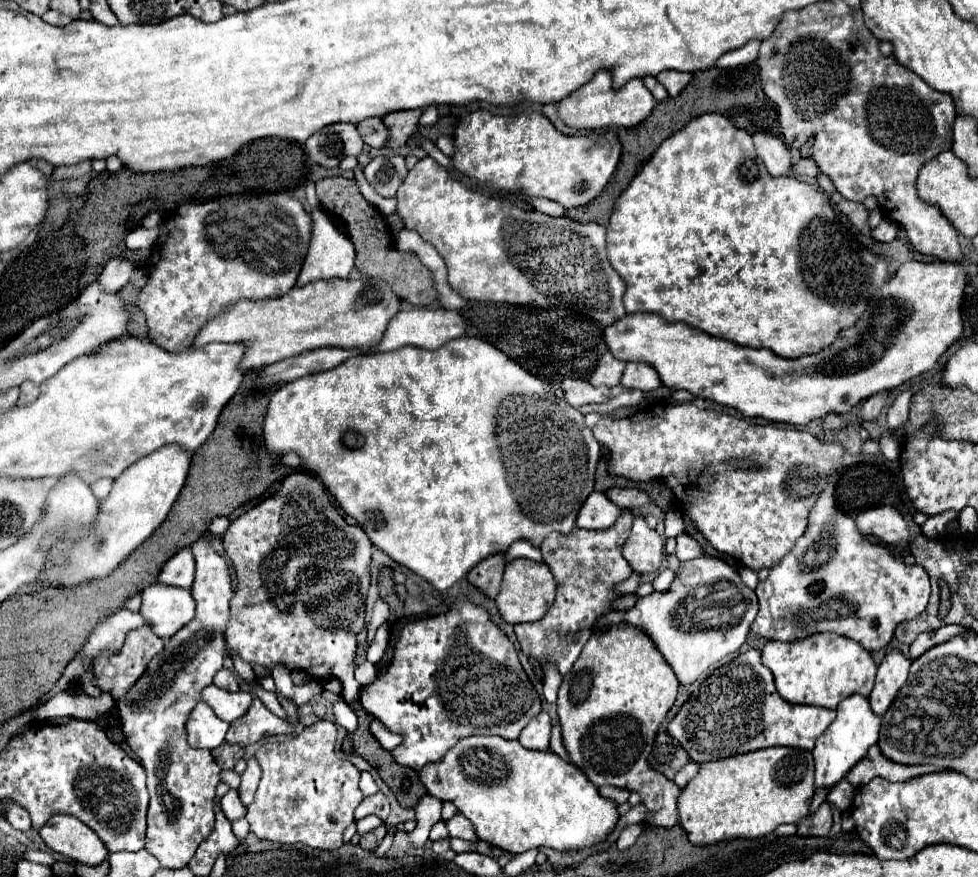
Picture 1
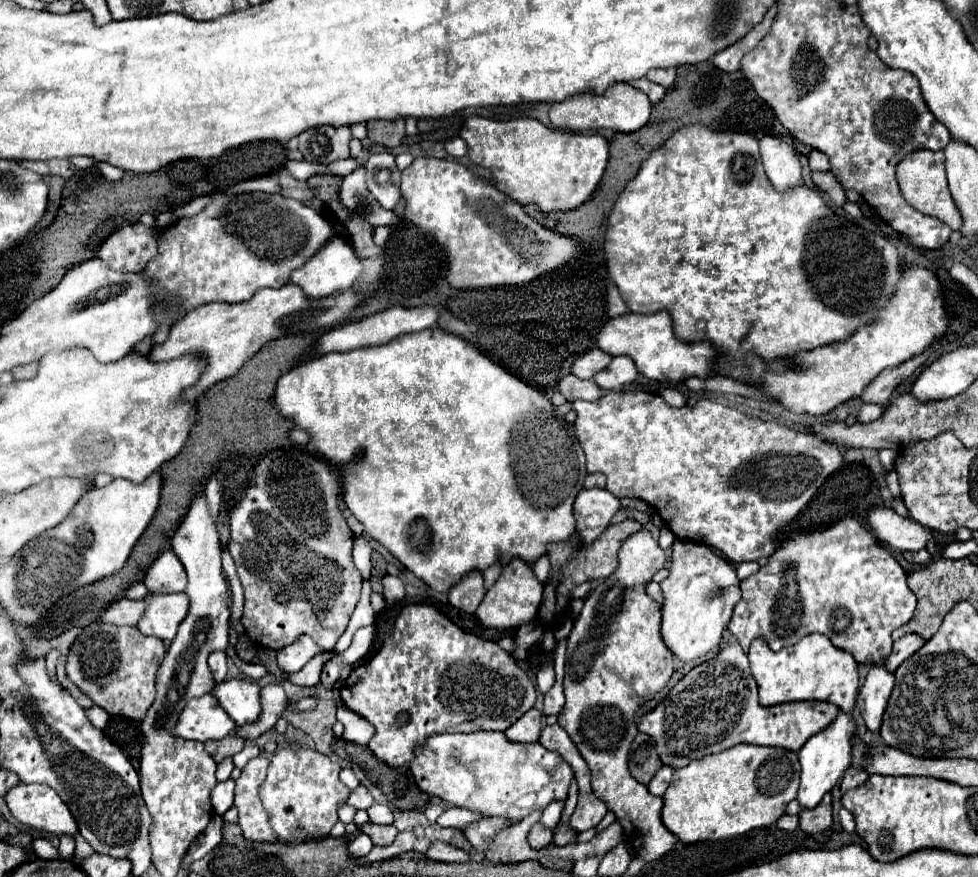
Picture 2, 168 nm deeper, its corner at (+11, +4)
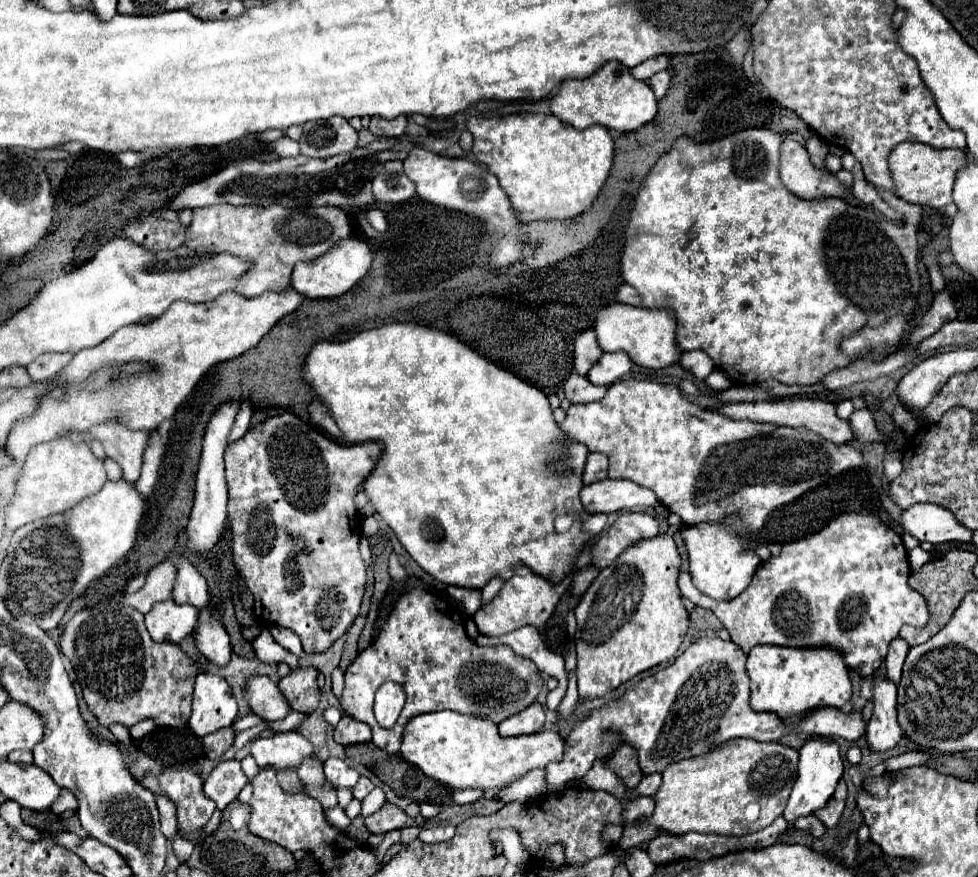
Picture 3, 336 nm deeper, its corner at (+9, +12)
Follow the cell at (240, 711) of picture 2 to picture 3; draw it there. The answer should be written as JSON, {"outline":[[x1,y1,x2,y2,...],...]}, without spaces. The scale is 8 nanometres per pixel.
{"outline":[[252,677,244,685,244,697,252,713,266,721,280,721,292,711,278,685,272,683,268,677]]}

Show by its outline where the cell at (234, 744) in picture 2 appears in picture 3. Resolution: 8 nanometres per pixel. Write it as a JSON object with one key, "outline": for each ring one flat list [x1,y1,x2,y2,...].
{"outline":[[226,727,222,731,216,731,216,733,208,735,208,737,204,737,206,757,214,759,214,761,222,759,224,753,232,747,232,743,234,743,234,731,232,731,232,727]]}

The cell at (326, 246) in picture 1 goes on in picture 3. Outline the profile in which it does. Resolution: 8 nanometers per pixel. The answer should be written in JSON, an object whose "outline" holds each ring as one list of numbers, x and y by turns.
{"outline":[[348,239,340,241,332,247,324,257,318,257,312,263,298,263,292,273,292,289,308,299,326,299,326,297,340,297,350,291,370,269,372,265,372,249,366,241]]}

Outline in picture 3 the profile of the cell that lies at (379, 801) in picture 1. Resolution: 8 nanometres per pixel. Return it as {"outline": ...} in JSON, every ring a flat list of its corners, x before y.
{"outline":[[360,777,360,781,352,789,352,795,354,799,364,799,372,789,374,789,374,783,368,777]]}

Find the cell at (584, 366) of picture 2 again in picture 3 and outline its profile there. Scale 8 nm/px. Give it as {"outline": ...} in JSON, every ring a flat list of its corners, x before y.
{"outline":[[586,329,586,333,578,333,574,339,574,369,580,375,586,375,588,369,600,359,604,351,596,341,594,329]]}

